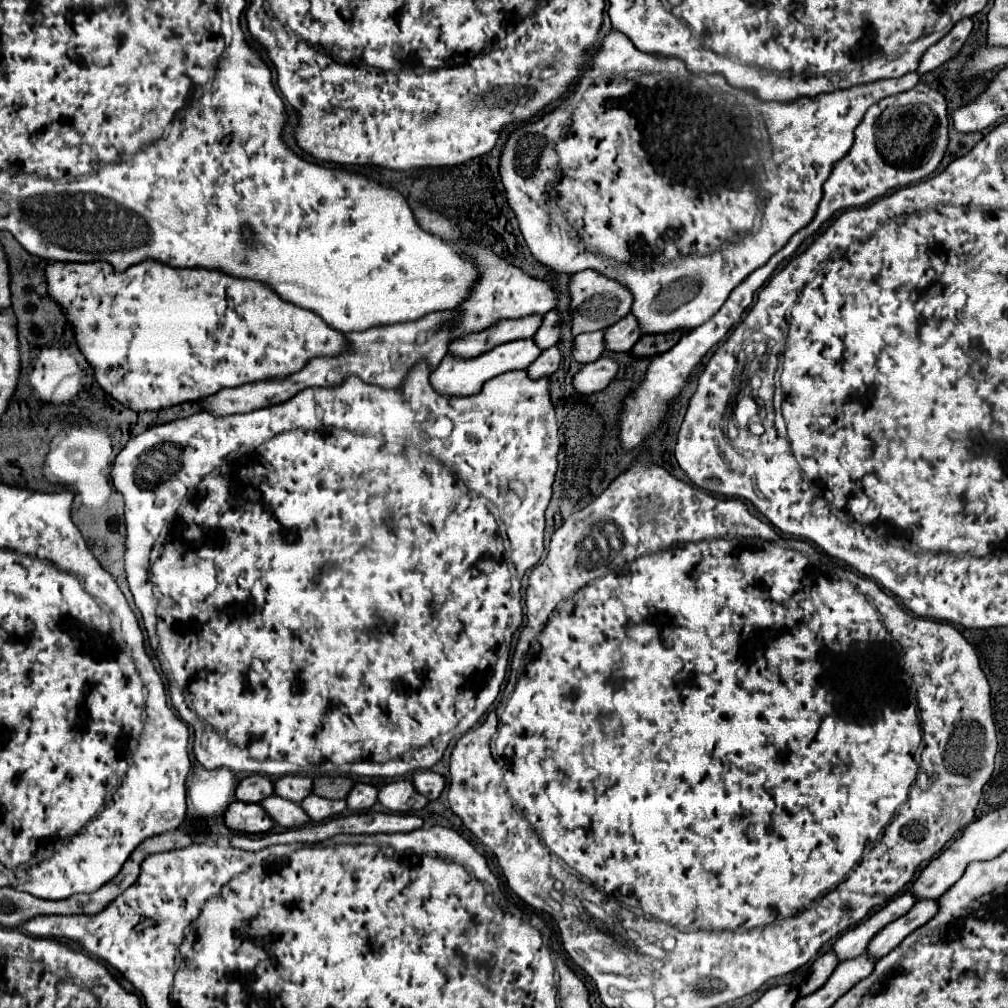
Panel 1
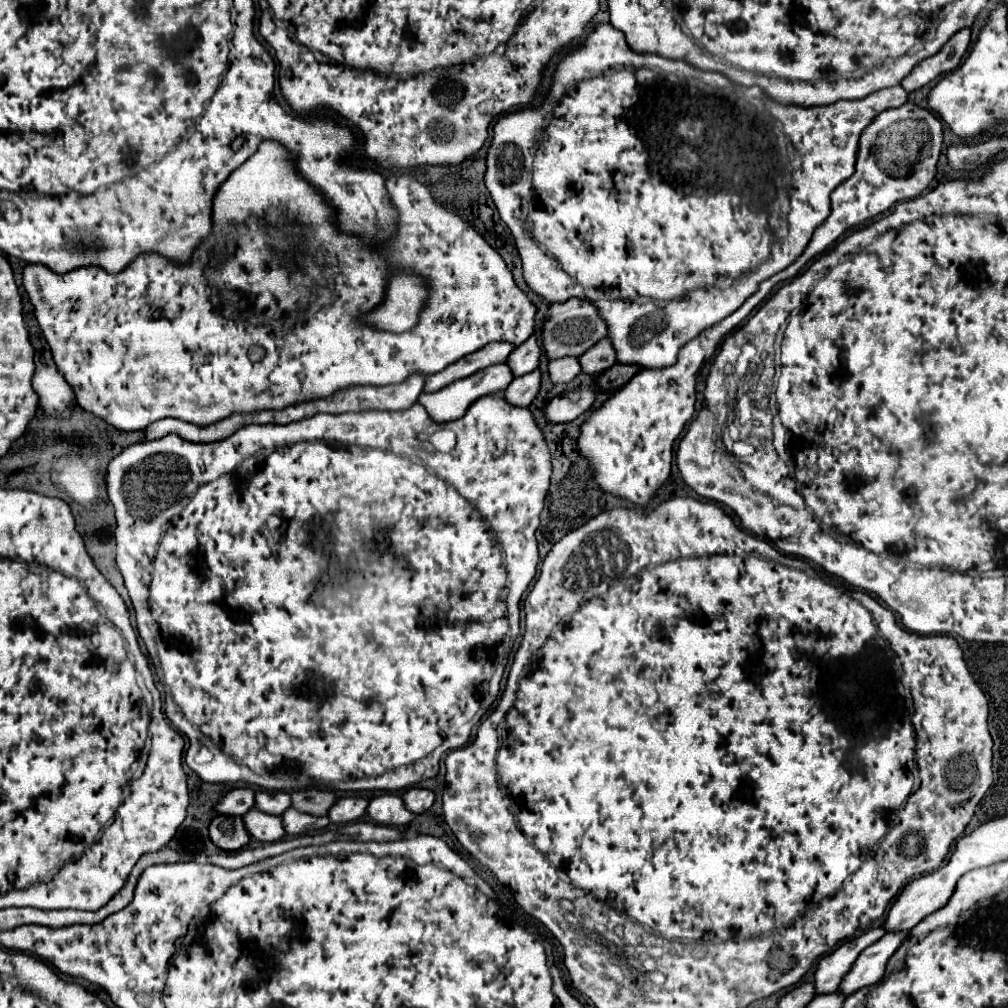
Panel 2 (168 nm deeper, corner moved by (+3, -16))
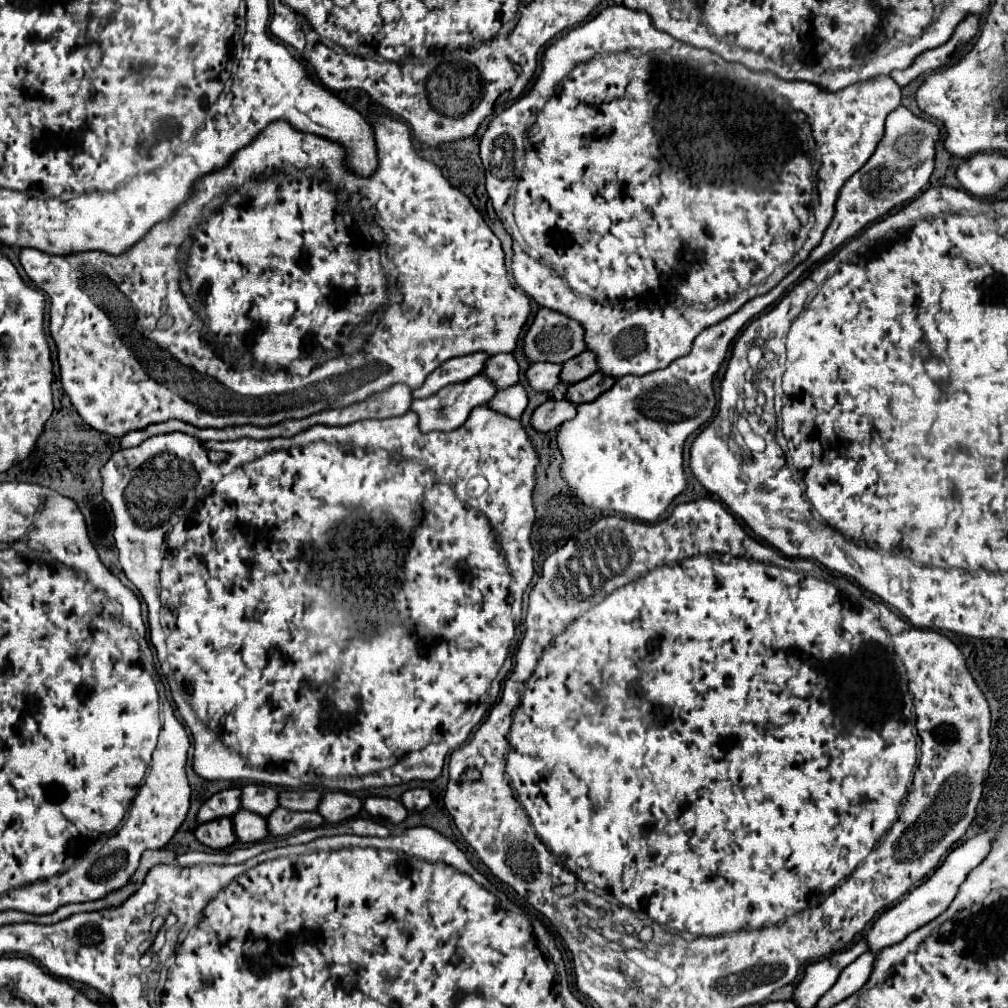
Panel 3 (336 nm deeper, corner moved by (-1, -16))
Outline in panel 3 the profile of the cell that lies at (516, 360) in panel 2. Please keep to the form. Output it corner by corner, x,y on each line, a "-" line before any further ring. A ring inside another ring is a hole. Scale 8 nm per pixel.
496,354
488,360
482,374
492,378
492,382
498,386
498,390
502,390
502,388
508,388
518,382
520,364
516,362
514,354

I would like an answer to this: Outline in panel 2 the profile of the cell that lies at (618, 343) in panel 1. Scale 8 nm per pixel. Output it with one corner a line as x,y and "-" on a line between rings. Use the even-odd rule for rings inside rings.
604,338
604,340
596,342
588,352
584,352
584,356
580,356
578,360
580,360
582,372
594,376
616,364
616,352
614,352
610,340

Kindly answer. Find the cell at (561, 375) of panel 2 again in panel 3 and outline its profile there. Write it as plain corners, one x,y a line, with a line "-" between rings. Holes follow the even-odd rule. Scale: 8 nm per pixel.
538,362
538,364
532,364
528,368
526,376
528,376
528,382
530,382
530,386
534,390
538,390
538,392
550,392
560,382
560,372
562,372
560,364

